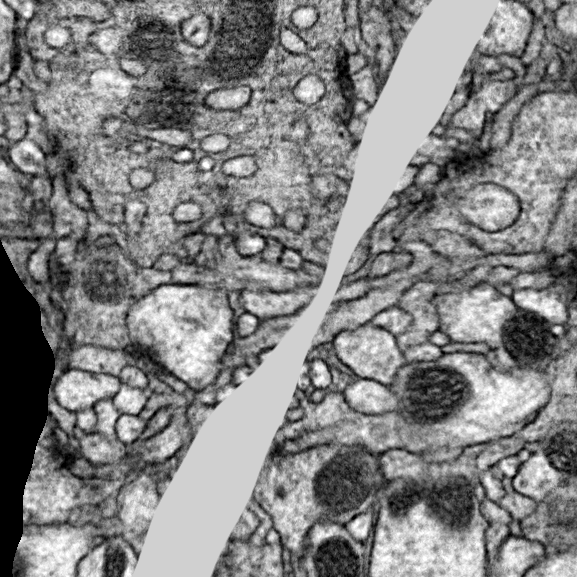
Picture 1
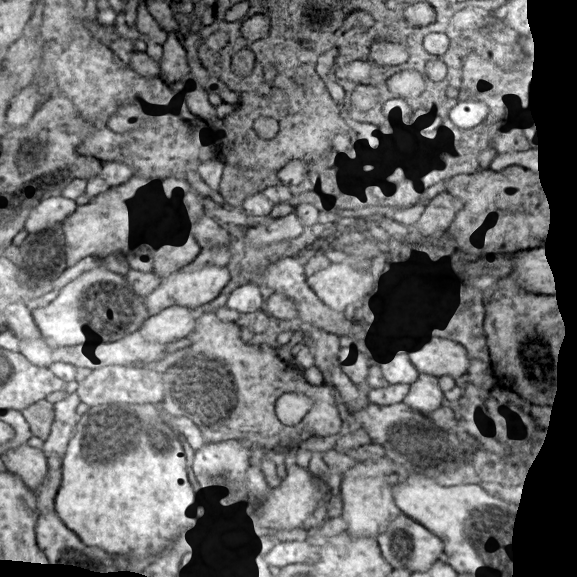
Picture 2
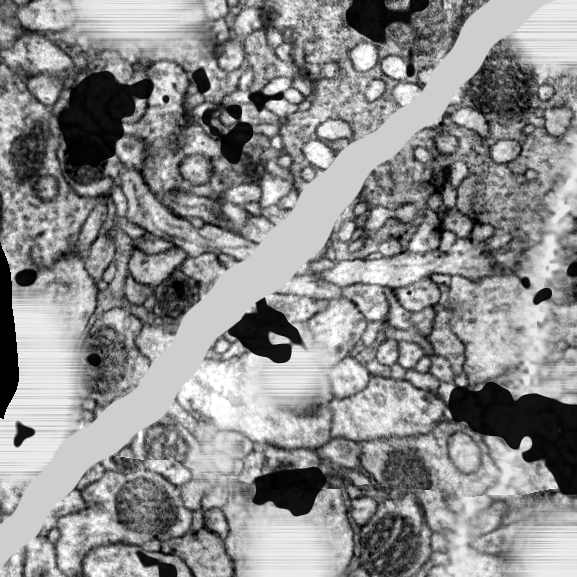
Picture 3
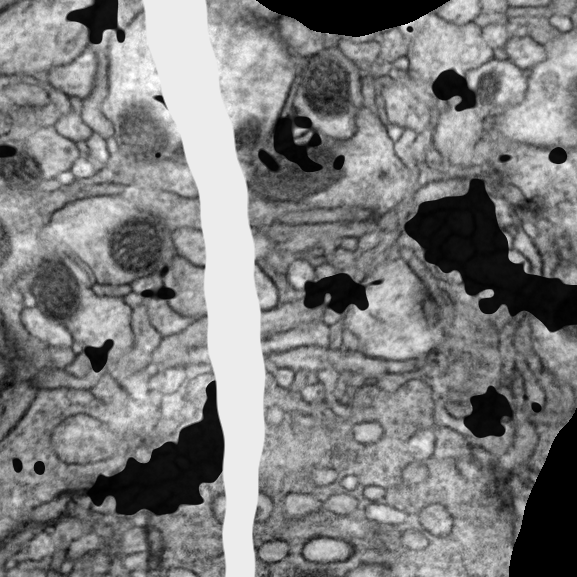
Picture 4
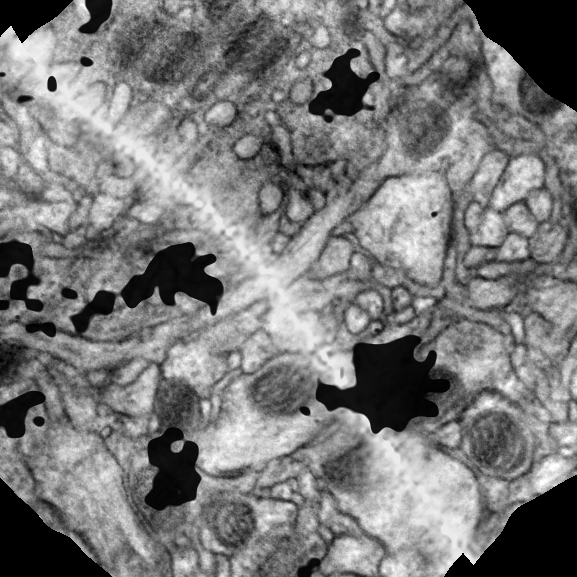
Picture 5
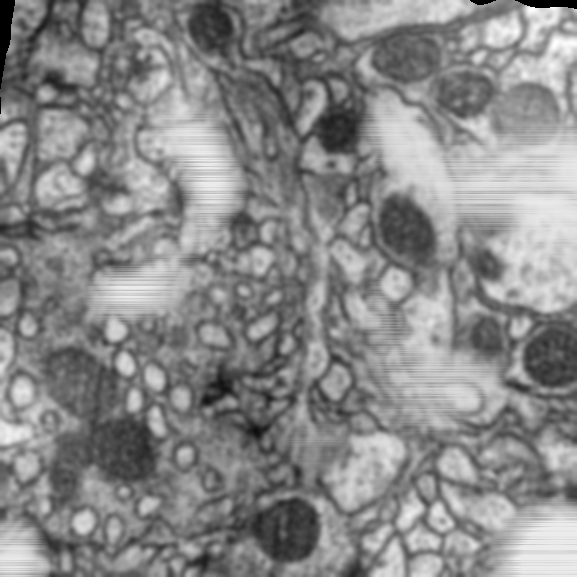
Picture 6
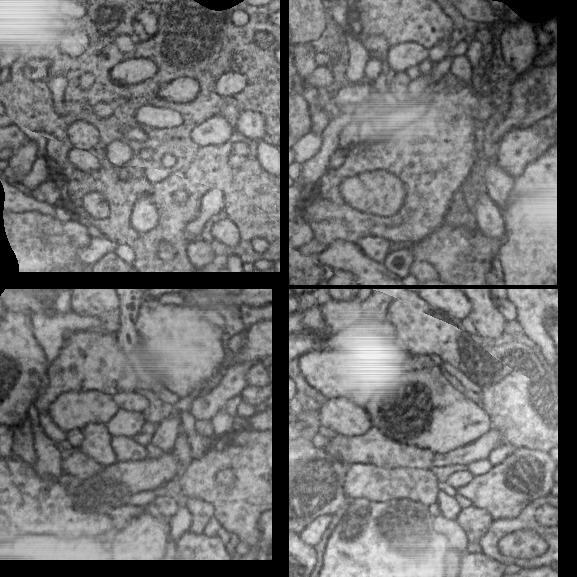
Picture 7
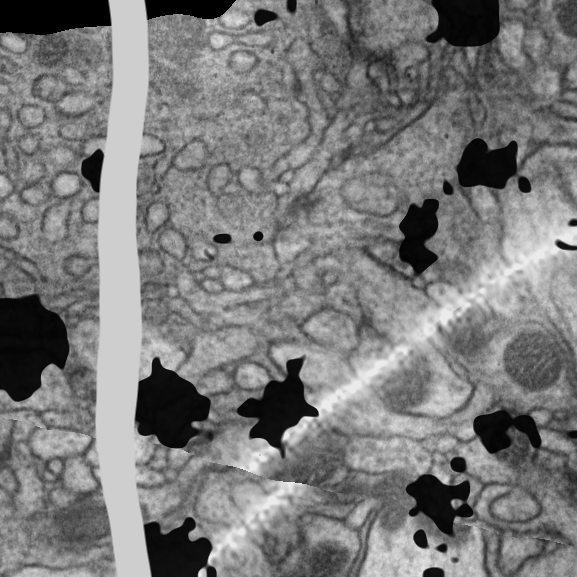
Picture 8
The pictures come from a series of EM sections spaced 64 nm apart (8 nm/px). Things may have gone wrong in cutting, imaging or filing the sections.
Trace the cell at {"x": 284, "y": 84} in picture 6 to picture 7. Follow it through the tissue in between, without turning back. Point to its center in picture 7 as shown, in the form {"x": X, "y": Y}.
{"x": 425, "y": 271}

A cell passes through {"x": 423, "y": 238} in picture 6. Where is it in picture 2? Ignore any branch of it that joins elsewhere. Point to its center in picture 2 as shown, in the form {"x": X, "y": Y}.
{"x": 99, "y": 307}

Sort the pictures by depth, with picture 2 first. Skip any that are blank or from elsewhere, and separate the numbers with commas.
2, 8, 7, 4, 1, 5, 3, 6

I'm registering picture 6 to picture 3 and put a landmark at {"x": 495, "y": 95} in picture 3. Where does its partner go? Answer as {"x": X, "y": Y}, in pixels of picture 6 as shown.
{"x": 130, "y": 444}

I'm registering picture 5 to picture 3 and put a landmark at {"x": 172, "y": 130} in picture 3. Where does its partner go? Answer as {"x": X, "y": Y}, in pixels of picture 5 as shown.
{"x": 60, "y": 279}

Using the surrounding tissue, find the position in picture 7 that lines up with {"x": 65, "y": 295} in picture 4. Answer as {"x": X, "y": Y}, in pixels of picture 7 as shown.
{"x": 469, "y": 350}

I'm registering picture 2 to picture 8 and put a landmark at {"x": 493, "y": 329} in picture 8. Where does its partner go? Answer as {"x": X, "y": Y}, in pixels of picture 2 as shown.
{"x": 11, "y": 255}

